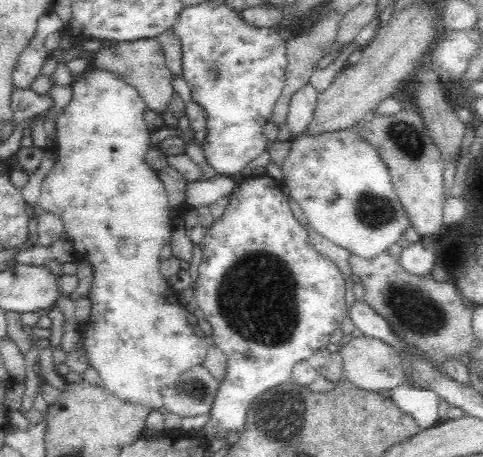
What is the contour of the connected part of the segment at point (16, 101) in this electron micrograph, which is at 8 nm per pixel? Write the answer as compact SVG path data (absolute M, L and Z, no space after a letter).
M13 88L11 94L11 108L13 121L16 124L25 119L32 119L37 115L44 115L55 106L54 98L49 93L38 94L31 89L18 90Z

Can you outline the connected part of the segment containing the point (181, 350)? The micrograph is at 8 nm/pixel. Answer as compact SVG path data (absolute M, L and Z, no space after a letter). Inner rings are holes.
M91 64L85 72L74 76L71 87L73 93L72 101L64 108L63 112L56 114L57 122L55 124L58 139L54 142L52 148L58 152L59 158L44 177L41 184L39 203L42 209L58 214L62 218L64 232L73 242L74 261L86 259L92 264L93 281L90 291L86 294L86 297L92 301L91 311L88 318L79 323L79 330L86 335L84 347L86 347L88 356L88 366L92 366L98 371L102 384L120 400L142 403L142 405L148 405L148 409L156 411L163 406L161 390L170 385L177 385L181 374L185 370L191 369L204 361L209 348L202 337L194 334L193 326L186 318L186 309L178 302L176 290L170 287L167 279L162 276L159 269L162 262L160 260L162 248L169 242L174 221L172 220L172 207L170 207L165 184L160 180L157 171L149 167L145 162L148 151L151 150L151 147L156 147L158 137L156 138L156 135L150 132L144 122L143 113L146 110L146 103L142 101L140 94L134 87L124 82L124 79L120 79L120 76L100 70Z

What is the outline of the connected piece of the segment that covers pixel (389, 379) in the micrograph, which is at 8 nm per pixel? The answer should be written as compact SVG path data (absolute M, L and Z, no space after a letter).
M364 335L351 336L345 339L338 353L343 360L342 376L362 390L375 393L379 393L380 390L390 391L406 380L403 358L401 358L393 346L390 346L383 340Z

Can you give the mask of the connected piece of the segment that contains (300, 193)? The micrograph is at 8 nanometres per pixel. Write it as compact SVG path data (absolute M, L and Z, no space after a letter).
M353 127L336 131L317 136L301 133L291 140L290 153L281 165L283 175L281 185L288 188L289 196L298 202L310 227L320 236L346 248L351 254L369 259L378 256L380 252L396 243L412 224L394 190L389 168L376 153L376 148L356 134Z

